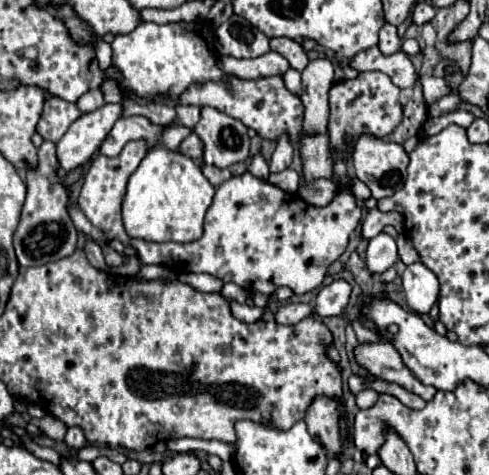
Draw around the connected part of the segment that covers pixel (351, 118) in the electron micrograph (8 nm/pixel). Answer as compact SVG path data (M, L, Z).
M379 70L375 72L361 72L355 80L339 82L331 86L329 92L329 106L331 106L331 118L329 118L329 138L331 138L331 150L335 156L335 174L333 180L341 178L349 170L349 162L343 162L343 152L351 156L351 146L347 146L347 138L357 138L361 134L375 134L377 138L385 138L395 130L403 118L403 106L399 102L399 88L391 82L391 78Z

